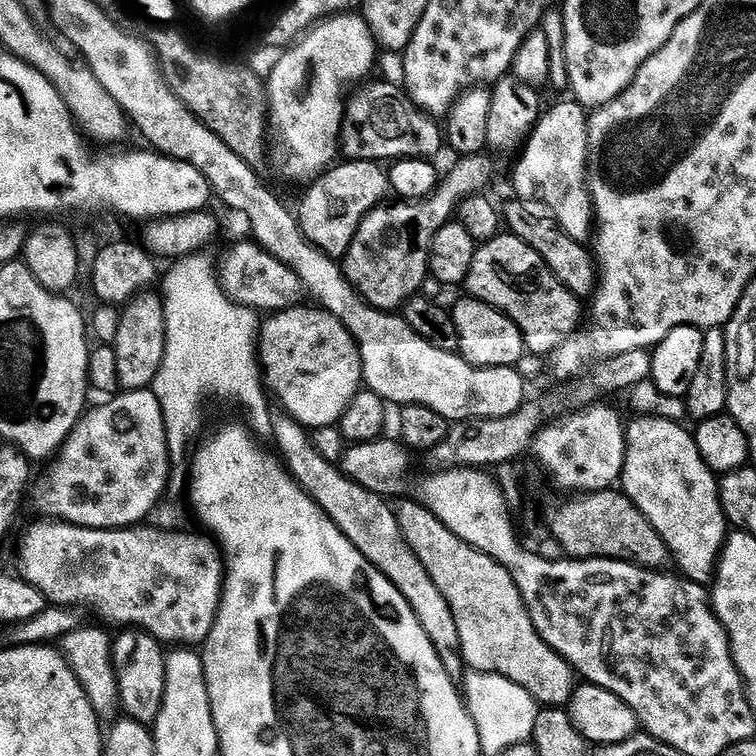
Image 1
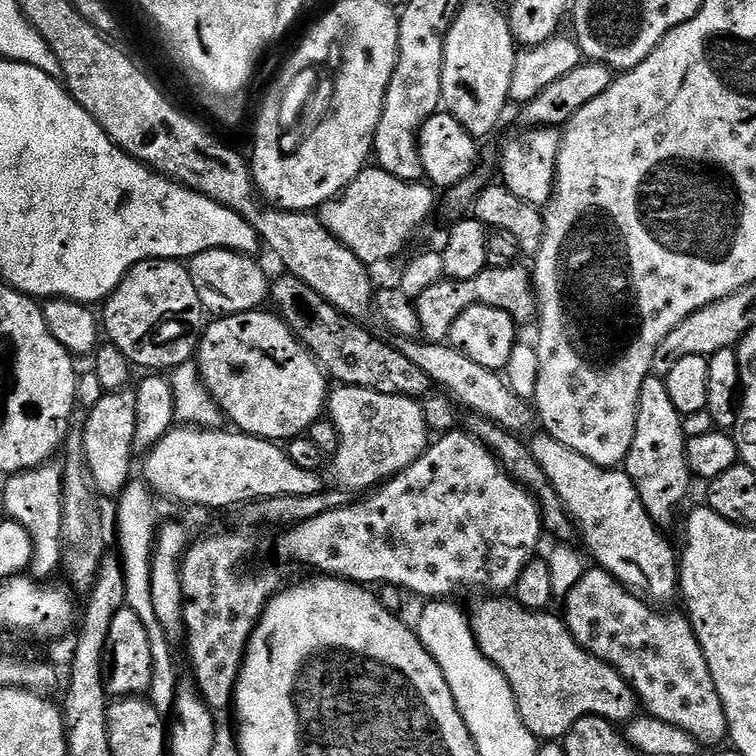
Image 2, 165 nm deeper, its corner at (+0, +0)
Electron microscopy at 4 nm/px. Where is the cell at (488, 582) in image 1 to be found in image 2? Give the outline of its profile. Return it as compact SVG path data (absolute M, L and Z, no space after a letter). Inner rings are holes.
M496 594L491 598L480 598L476 605L470 611L470 623L473 636L476 639L477 645L481 650L481 654L485 656L491 663L494 664L505 675L506 682L510 684L510 690L513 691L514 698L517 702L518 714L521 715L522 722L530 730L530 734L536 736L540 742L560 742L567 736L568 732L574 726L574 722L578 722L587 716L601 716L604 720L613 722L627 722L637 715L638 701L636 694L622 678L616 673L615 668L610 664L606 664L599 660L598 657L592 655L582 646L578 646L578 642L570 634L570 630L564 624L563 619L559 615L551 616L551 611L541 610L532 611L529 608L524 608L515 598L505 598L503 595Z

